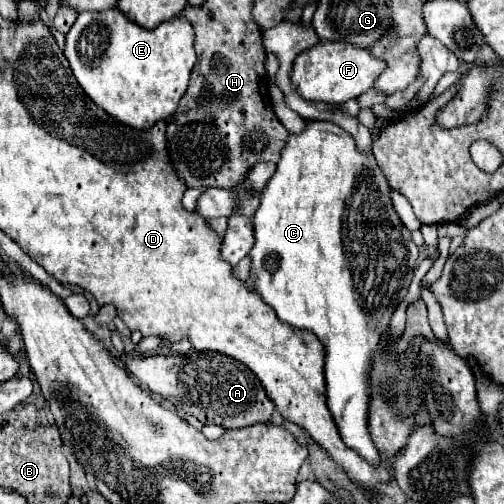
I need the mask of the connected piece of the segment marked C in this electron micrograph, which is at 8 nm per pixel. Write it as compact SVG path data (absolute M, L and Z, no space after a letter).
M308 122L308 128L300 134L290 134L284 150L282 150L282 158L278 162L278 168L272 176L272 180L268 182L264 194L262 194L262 202L260 208L254 214L254 246L248 252L250 254L250 286L252 290L268 304L272 306L272 310L276 312L276 316L298 328L298 330L308 330L312 332L324 346L324 376L326 376L326 402L328 402L328 410L338 426L338 432L344 440L344 444L352 450L356 450L362 458L366 458L370 464L378 466L380 464L380 452L376 450L376 444L372 442L370 430L368 430L368 406L370 406L370 372L372 372L372 362L378 354L380 348L380 340L382 334L388 330L390 318L396 310L396 306L402 302L402 298L408 292L410 280L414 276L414 268L416 268L416 260L418 260L418 246L412 242L410 232L406 230L406 226L400 222L400 218L396 216L392 202L390 202L390 184L388 180L382 176L374 156L364 156L356 150L354 140L336 124L332 122Z

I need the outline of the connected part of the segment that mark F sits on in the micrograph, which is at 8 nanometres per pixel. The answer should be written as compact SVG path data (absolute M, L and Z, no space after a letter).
M322 42L322 46L312 46L296 56L292 66L292 84L304 100L342 104L372 88L382 70L384 62L372 58L366 48L356 48L344 42Z

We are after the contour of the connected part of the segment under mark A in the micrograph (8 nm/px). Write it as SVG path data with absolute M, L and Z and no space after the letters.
M190 350L180 356L156 354L156 356L126 356L126 368L134 378L150 388L154 394L172 402L178 410L196 416L202 424L216 424L224 430L252 426L256 422L270 422L276 410L274 402L268 398L264 386L234 358L220 352L196 352Z

